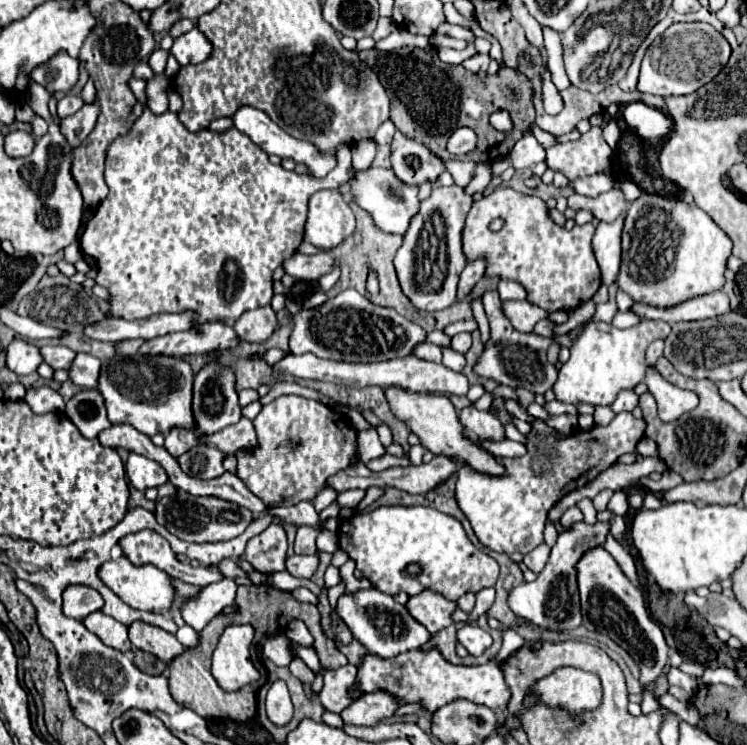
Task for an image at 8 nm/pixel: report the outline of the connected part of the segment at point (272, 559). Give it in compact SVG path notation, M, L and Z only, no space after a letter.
M272 523L260 535L248 541L244 557L256 571L270 575L276 571L284 571L286 547L288 547L288 541L282 525Z

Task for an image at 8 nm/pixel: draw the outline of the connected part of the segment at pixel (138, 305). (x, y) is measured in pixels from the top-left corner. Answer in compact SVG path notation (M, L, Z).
M144 107L142 115L136 119L136 123L132 125L132 129L126 135L120 135L112 141L112 145L106 151L106 171L104 171L104 179L108 185L108 195L106 199L100 203L100 207L96 209L94 217L86 223L86 229L80 237L80 247L86 255L96 259L98 265L98 275L96 275L96 283L106 287L110 293L108 305L110 305L110 315L112 317L120 317L120 319L142 319L142 317L150 317L154 313L180 313L180 311L194 311L198 313L196 325L200 323L214 323L216 319L228 319L228 323L236 323L236 319L248 311L248 309L256 309L262 305L268 305L272 299L272 273L278 265L284 263L284 259L292 257L304 237L304 223L306 223L306 211L308 211L308 199L310 195L314 195L320 189L336 189L342 183L348 181L350 177L350 149L348 147L340 147L342 149L342 161L338 161L338 165L328 173L328 177L324 179L314 179L314 177L302 177L296 171L286 171L280 165L272 165L268 161L268 155L256 147L248 135L240 133L236 127L230 127L226 131L212 131L212 129L204 129L204 131L188 131L184 127L184 123L178 119L176 113L166 111L162 115L154 115L148 107Z

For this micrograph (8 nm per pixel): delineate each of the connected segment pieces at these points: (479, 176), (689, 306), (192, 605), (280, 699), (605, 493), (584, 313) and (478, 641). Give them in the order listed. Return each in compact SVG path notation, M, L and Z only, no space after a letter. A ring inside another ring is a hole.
M478 163L476 165L476 173L474 173L474 179L470 181L470 185L466 187L466 193L474 195L476 191L484 191L490 183L490 165L488 163Z
M714 291L712 295L698 295L696 299L686 299L676 307L648 307L644 303L634 303L630 311L636 313L640 319L660 319L666 323L676 323L718 317L730 311L730 305L728 297L722 291Z
M222 579L218 583L210 583L198 591L198 595L184 599L180 611L182 619L196 631L202 631L216 615L222 613L224 607L234 603L236 597L234 579Z
M282 679L274 681L270 685L270 689L268 689L268 695L266 695L266 715L278 727L286 725L292 719L292 701L290 701L288 687L286 687L286 683Z
M605 489L598 493L598 495L596 495L592 502L597 512L604 511L607 509L607 505L613 494L614 491L610 489Z
M588 300L580 305L578 309L576 309L576 313L572 313L570 315L570 319L564 323L564 325L560 325L560 327L556 327L554 329L554 335L560 335L560 333L566 333L568 329L572 329L572 327L577 327L581 324L587 323L595 313L595 303L592 300Z
M465 623L458 630L457 639L470 655L482 655L492 645L492 637L486 631L482 631L476 623Z

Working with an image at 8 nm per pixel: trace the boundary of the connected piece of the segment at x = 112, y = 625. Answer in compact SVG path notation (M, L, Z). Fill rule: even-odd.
M94 611L84 621L84 627L98 635L106 645L118 649L118 651L130 651L130 639L128 639L128 627L118 623L116 619L104 615L102 611Z

